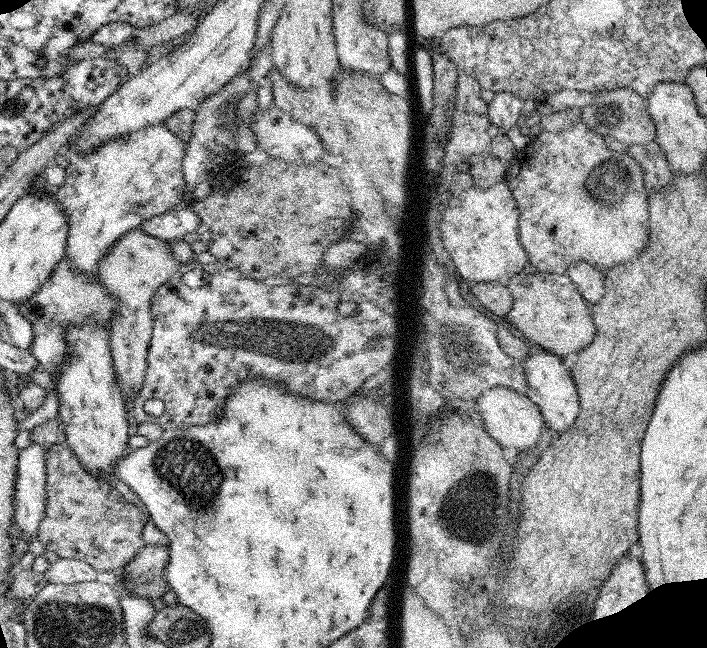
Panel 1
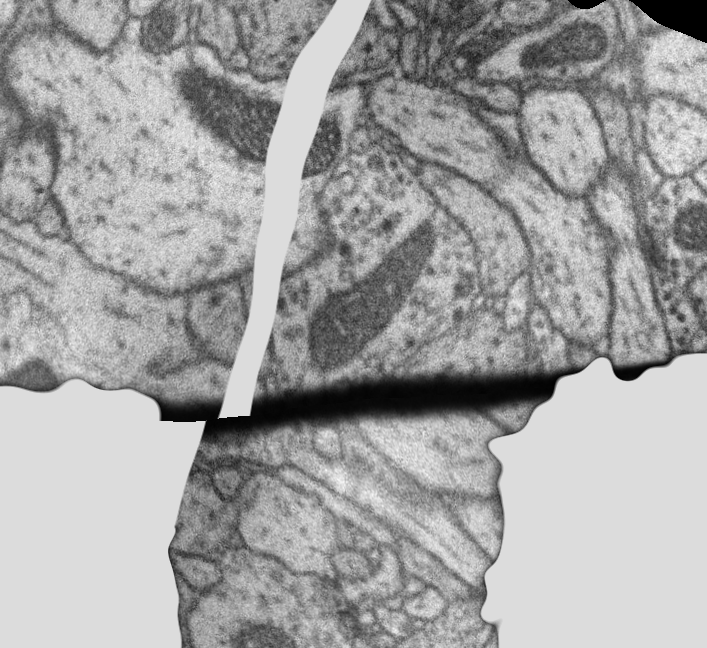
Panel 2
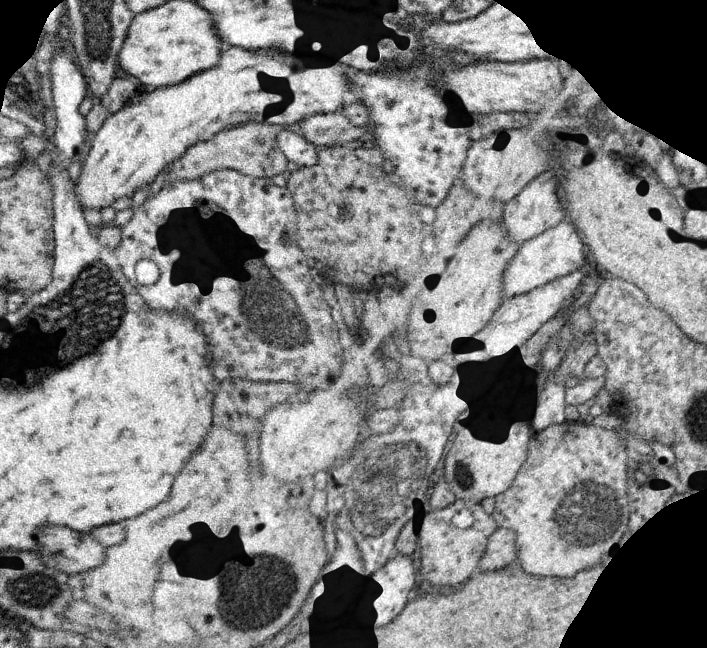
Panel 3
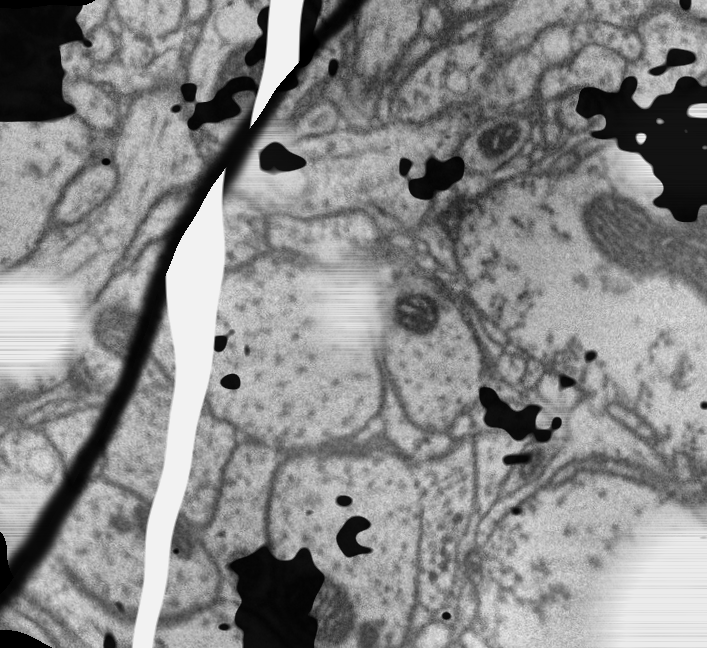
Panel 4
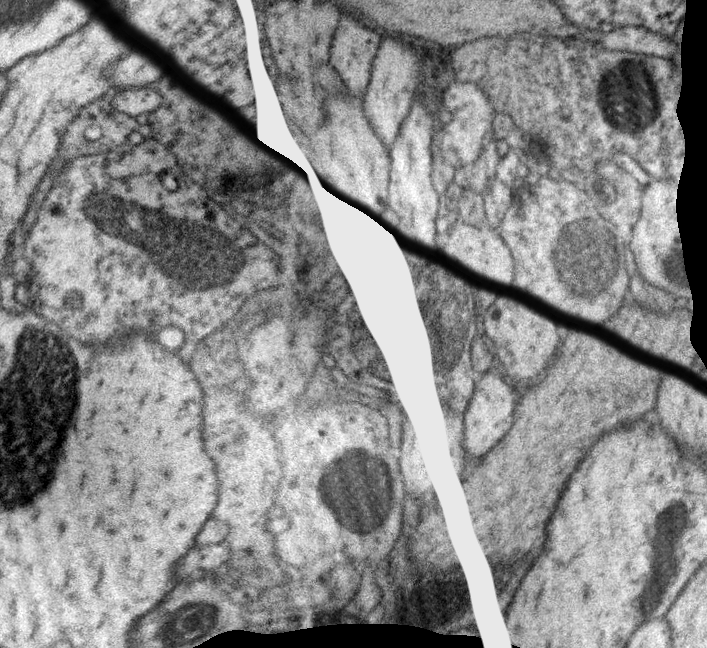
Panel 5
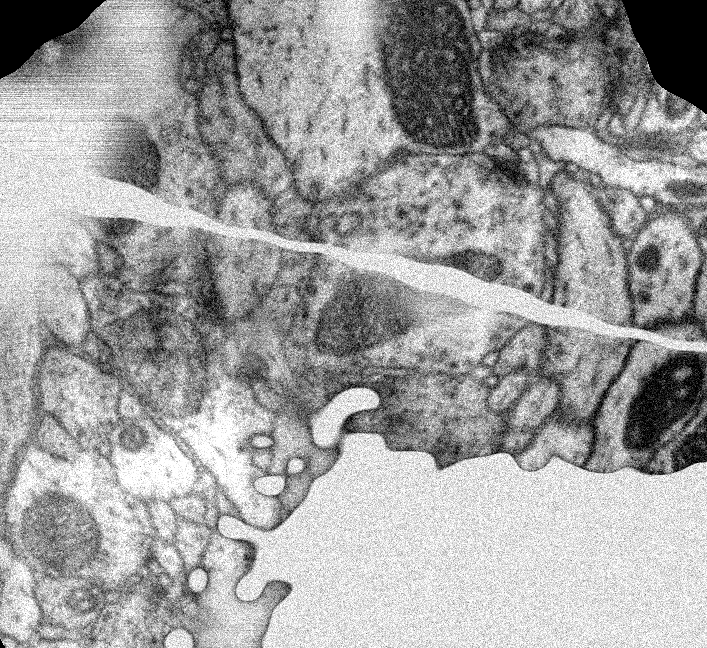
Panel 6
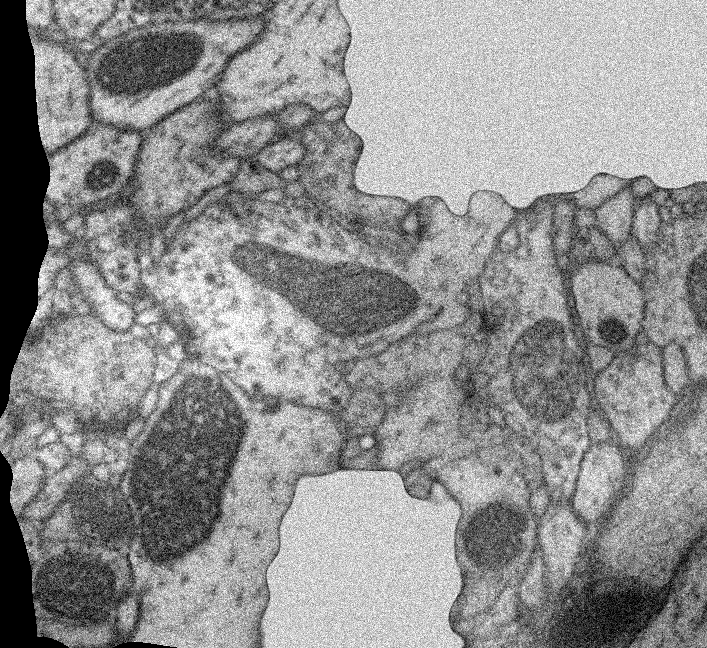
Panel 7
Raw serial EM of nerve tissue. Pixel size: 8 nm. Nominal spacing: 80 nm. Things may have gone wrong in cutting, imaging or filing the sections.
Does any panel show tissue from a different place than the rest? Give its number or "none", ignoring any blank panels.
4

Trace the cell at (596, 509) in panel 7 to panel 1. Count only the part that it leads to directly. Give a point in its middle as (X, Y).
(552, 389)

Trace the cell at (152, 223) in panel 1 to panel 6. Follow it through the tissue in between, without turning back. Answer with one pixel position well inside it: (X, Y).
(504, 395)

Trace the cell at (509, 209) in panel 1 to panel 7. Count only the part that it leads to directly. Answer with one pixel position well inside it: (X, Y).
(611, 307)

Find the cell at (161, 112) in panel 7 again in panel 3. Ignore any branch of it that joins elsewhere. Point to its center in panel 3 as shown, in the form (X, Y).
(248, 14)

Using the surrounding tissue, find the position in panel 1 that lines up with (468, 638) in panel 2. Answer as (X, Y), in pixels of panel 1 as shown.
(474, 45)

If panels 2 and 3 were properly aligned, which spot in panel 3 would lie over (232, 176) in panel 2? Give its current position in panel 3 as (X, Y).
(127, 349)

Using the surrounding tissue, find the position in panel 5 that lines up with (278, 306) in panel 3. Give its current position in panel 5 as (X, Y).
(196, 247)

